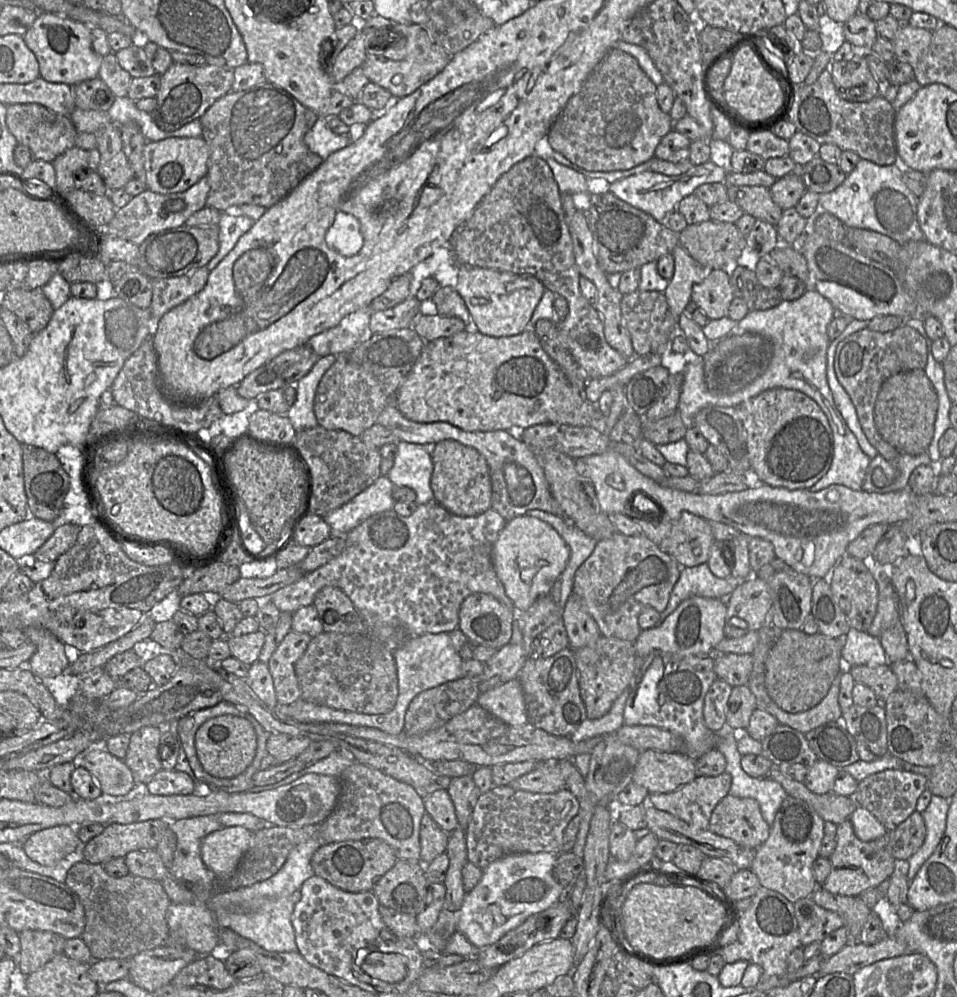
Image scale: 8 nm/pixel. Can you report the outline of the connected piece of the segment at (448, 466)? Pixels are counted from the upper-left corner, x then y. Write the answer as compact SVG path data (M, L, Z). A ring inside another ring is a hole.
M443 440L435 444L431 456L431 489L436 502L451 514L461 517L477 516L491 508L489 468L485 458L477 450L455 440Z

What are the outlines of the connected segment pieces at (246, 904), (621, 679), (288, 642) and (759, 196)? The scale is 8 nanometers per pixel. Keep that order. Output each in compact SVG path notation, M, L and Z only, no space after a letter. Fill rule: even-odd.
M308 839L291 850L283 867L271 878L236 890L215 892L208 900L208 907L214 913L220 926L230 928L240 936L253 941L270 952L298 952L295 931L292 925L295 903L291 901L291 895L295 891L300 891L303 883L315 875L311 858L322 845L320 839ZM235 907L240 907L241 912L236 912Z
M600 635L588 645L573 649L578 669L580 694L588 719L599 719L612 707L614 701L630 686L635 676L636 652L634 643Z
M290 630L267 663L279 704L289 705L301 698L294 665L304 654L311 639L307 633Z
M728 185L727 194L728 200L736 203L746 214L757 220L776 226L782 217L783 210L774 203L767 187Z

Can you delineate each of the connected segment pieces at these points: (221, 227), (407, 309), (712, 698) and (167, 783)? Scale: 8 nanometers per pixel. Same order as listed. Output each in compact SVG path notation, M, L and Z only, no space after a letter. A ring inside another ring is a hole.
M226 212L221 213L217 226L219 249L206 265L210 272L230 253L240 237L252 228L254 222L254 220L243 214L230 215Z
M408 297L393 308L371 312L369 329L377 334L412 327L421 314L421 305L416 297Z
M716 679L705 696L703 718L706 726L714 733L726 724L727 704L731 691L732 686Z
M160 770L145 784L145 791L152 795L188 795L199 789L199 782L187 773L173 770Z

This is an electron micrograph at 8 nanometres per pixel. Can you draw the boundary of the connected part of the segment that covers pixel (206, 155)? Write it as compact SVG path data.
M203 137L167 138L157 142L146 142L144 147L144 182L146 188L158 194L174 194L188 190L209 169L210 151Z

